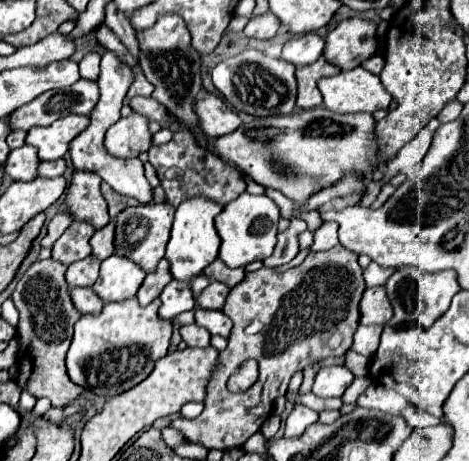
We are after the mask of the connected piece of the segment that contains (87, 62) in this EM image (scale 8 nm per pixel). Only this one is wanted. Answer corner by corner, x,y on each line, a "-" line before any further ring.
88,53
80,63
80,77
96,81
98,73
100,73
100,55
98,53

